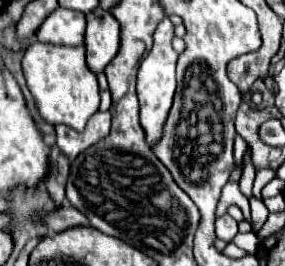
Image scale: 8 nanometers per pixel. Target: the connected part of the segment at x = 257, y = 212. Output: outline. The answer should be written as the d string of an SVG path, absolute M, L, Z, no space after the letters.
M254 197L250 199L250 207L252 207L252 231L260 231L266 217L268 217L268 209L262 201L258 201Z

